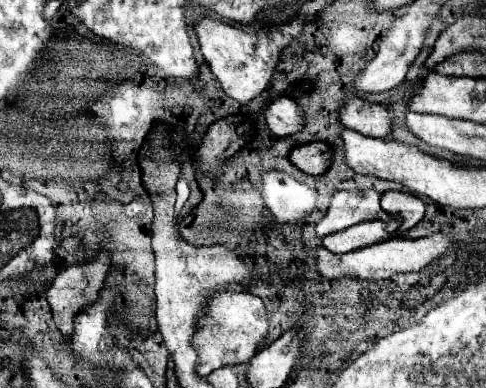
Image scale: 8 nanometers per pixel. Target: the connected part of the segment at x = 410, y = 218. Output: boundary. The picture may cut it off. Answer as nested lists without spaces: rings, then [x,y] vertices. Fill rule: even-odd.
[[[387,191],[387,193],[383,193],[381,195],[381,207],[385,209],[385,213],[393,213],[393,215],[397,215],[401,219],[401,225],[395,231],[395,235],[409,231],[425,215],[423,201],[417,195],[403,193],[403,191]]]

